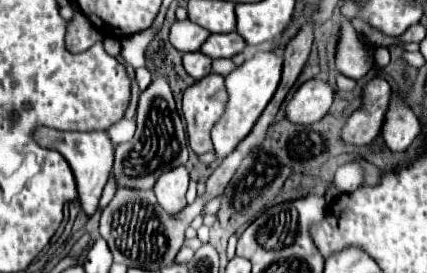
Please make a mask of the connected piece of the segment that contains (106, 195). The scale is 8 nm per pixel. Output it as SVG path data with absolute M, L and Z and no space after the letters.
M111 173L107 181L107 184L103 189L103 193L99 201L99 208L97 208L97 212L99 212L99 210L103 210L107 206L107 204L109 204L109 202L114 197L116 190L117 190L117 183L113 174Z

